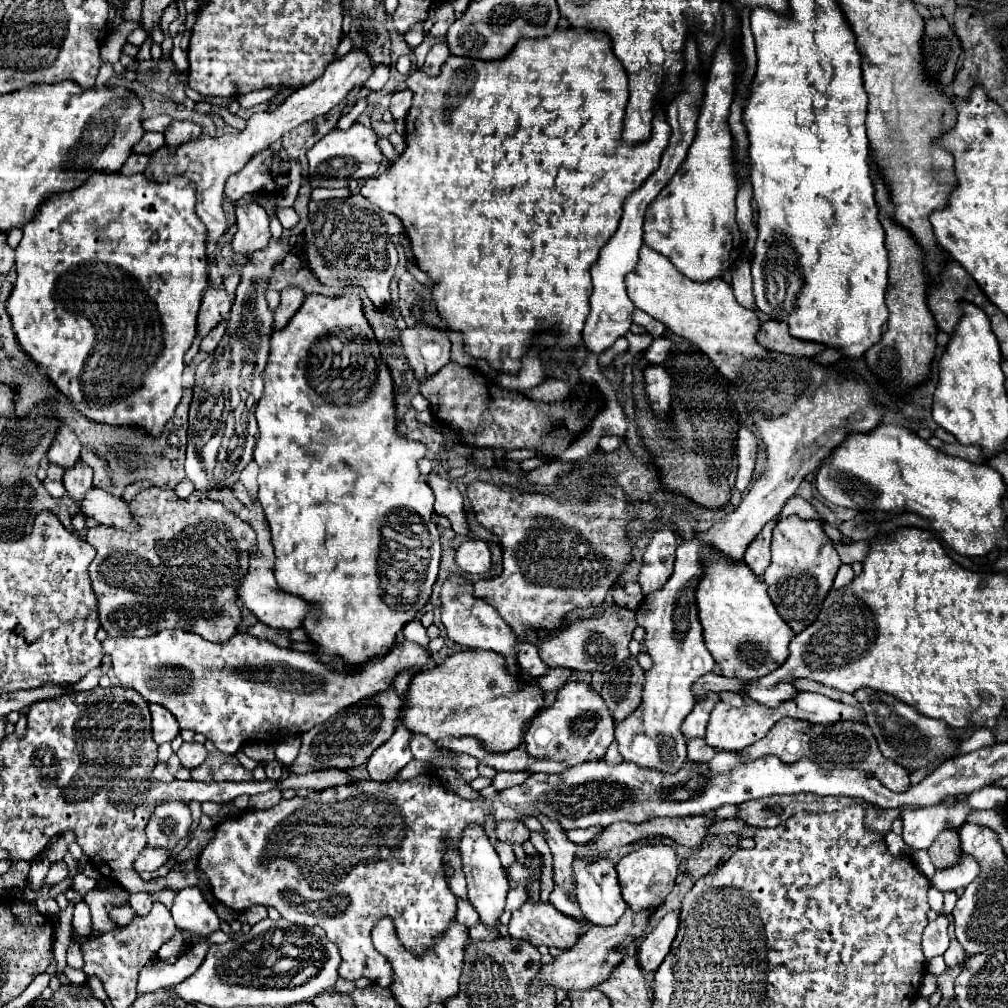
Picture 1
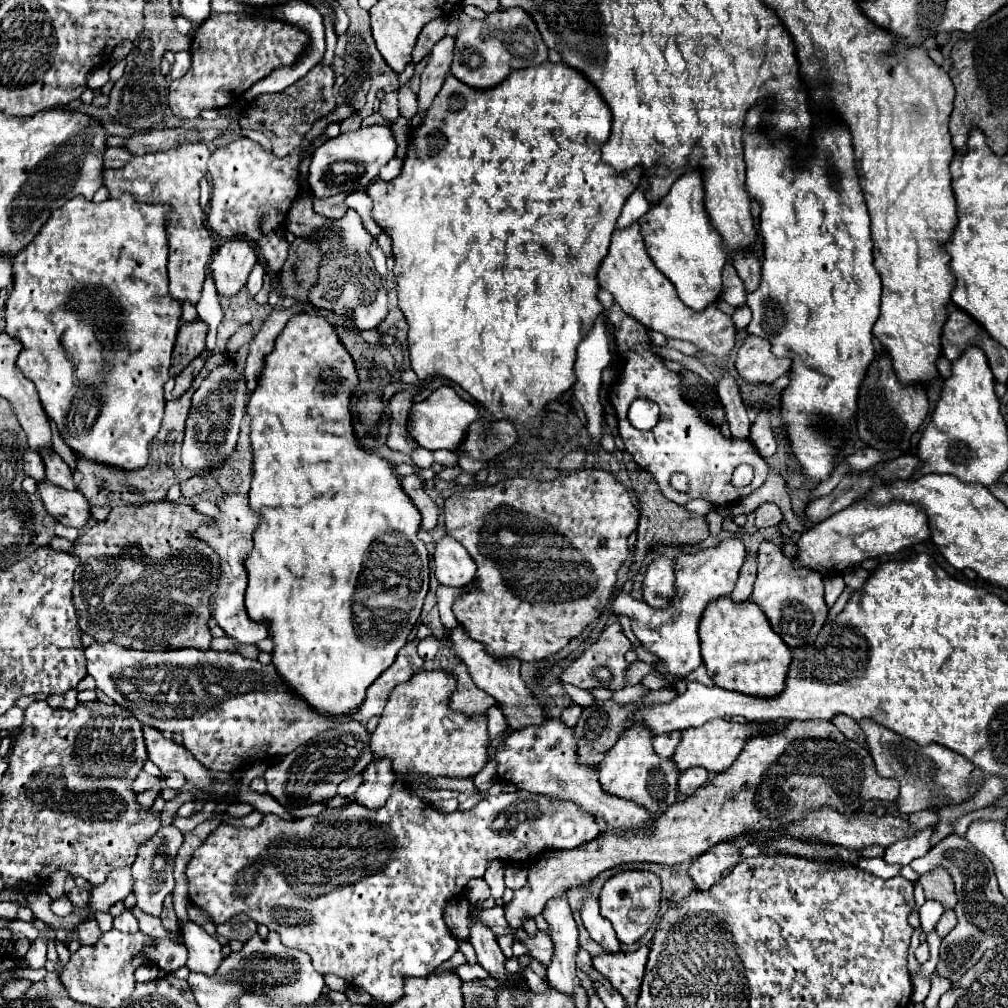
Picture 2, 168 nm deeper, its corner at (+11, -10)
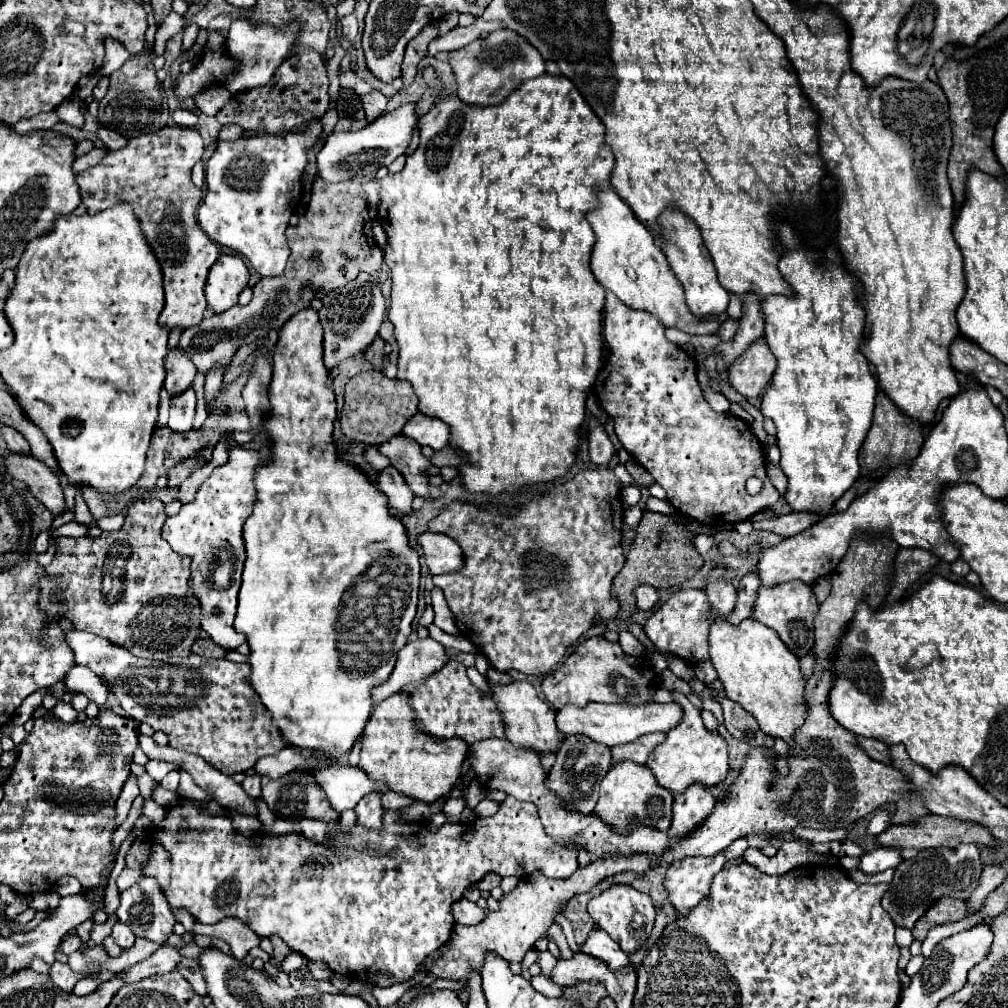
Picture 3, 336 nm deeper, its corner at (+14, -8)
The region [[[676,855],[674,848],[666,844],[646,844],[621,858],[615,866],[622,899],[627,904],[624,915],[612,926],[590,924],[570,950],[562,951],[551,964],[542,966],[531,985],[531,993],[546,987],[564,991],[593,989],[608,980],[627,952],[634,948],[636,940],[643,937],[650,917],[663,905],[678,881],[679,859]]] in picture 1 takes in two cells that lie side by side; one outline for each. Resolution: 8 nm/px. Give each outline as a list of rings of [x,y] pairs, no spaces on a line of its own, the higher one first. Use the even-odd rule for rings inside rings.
[[[646,844],[626,854],[615,865],[622,899],[634,913],[657,909],[663,905],[666,896],[673,890],[675,881],[678,881],[679,859],[676,855],[674,848],[666,844]]]
[[[626,907],[624,915],[612,926],[590,924],[588,930],[581,935],[573,947],[570,947],[570,950],[562,951],[551,964],[542,966],[531,985],[531,993],[546,987],[564,991],[598,987],[612,976],[627,952],[634,948],[636,940],[643,937],[648,921],[654,913],[655,909],[634,913],[630,907]]]

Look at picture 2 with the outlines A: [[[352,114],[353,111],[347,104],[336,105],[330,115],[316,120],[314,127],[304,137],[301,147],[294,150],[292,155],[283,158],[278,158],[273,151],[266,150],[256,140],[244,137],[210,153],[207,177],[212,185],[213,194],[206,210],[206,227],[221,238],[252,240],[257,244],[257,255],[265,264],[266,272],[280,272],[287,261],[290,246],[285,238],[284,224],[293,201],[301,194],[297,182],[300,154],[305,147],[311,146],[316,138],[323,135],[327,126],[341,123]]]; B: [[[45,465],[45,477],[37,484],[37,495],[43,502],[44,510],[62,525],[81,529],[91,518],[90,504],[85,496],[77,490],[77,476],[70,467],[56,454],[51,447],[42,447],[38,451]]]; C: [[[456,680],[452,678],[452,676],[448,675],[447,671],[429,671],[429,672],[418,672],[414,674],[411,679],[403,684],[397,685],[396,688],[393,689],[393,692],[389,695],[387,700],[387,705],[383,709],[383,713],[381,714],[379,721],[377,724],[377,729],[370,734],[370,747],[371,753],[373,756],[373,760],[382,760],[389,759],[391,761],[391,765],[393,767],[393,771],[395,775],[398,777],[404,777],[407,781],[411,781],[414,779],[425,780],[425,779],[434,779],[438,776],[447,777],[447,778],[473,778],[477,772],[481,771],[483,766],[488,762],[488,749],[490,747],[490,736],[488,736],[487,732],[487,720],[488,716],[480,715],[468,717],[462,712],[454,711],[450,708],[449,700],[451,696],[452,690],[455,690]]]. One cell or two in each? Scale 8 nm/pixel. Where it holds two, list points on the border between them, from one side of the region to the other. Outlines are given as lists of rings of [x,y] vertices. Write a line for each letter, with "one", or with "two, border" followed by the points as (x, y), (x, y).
A: one
B: two, border (46, 479), (65, 489), (76, 489)
C: one

